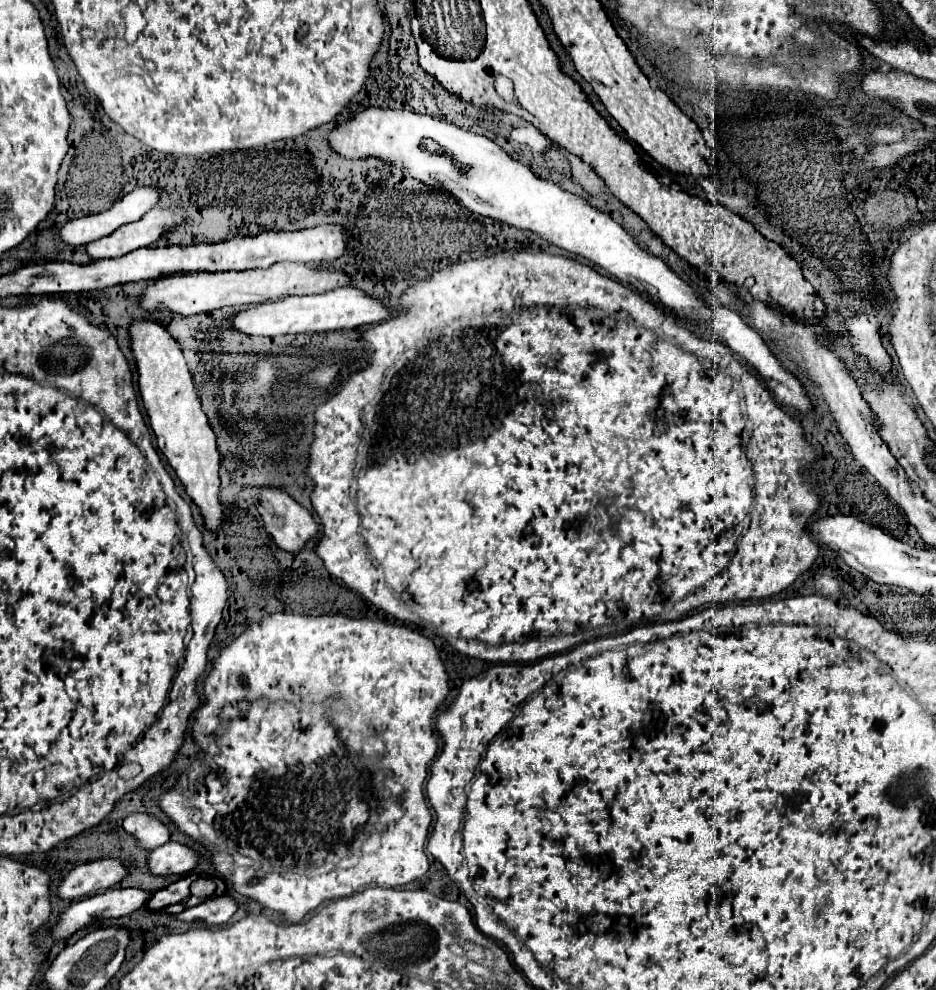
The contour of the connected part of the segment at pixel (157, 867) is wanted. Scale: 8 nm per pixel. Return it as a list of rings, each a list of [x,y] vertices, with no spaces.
[[[164,843],[148,855],[148,869],[156,877],[184,875],[192,871],[200,855],[182,843]]]

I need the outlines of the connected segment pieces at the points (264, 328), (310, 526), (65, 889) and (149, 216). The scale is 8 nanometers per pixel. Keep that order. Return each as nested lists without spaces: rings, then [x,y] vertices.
[[[338,287],[320,295],[306,297],[286,297],[278,301],[260,303],[248,309],[242,309],[230,317],[232,329],[246,335],[264,335],[276,337],[286,333],[306,333],[306,331],[332,331],[332,329],[350,329],[360,325],[380,323],[390,317],[390,311],[378,299],[368,297],[364,291],[354,287]]]
[[[276,487],[262,489],[258,501],[254,503],[266,531],[276,541],[276,545],[288,553],[302,549],[306,539],[314,537],[318,523],[312,513],[296,503],[286,491]]]
[[[98,859],[92,863],[78,865],[72,869],[64,881],[58,885],[56,895],[60,899],[80,899],[84,895],[102,893],[114,883],[122,881],[128,875],[124,865],[118,859]]]
[[[152,209],[142,219],[120,227],[116,233],[98,239],[96,243],[86,245],[86,253],[94,259],[116,259],[124,253],[130,253],[140,247],[152,245],[162,231],[168,231],[170,227],[182,223],[184,217],[176,209]]]

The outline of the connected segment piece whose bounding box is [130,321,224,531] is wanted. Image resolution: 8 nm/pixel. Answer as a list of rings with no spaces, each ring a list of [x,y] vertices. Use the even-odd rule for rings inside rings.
[[[134,321],[130,325],[130,335],[140,375],[140,395],[150,417],[150,427],[156,433],[156,443],[176,471],[178,479],[184,483],[188,495],[200,507],[206,519],[206,527],[214,531],[224,519],[224,511],[218,499],[220,453],[216,447],[216,435],[212,433],[208,419],[202,413],[198,395],[194,393],[192,375],[180,345],[158,321]]]

